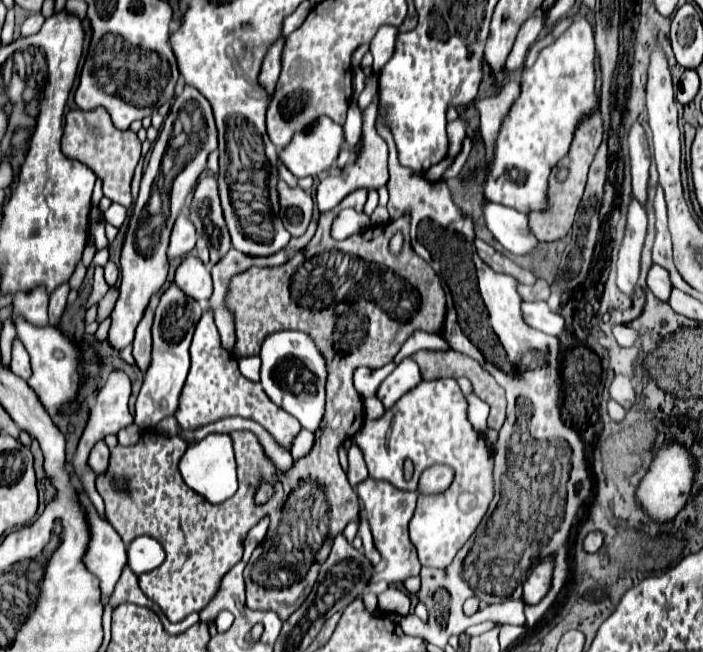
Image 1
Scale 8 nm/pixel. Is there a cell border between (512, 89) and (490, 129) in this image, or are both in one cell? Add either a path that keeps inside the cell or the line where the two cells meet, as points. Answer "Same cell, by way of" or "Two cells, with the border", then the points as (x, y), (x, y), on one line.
Same cell, by way of (495, 107)

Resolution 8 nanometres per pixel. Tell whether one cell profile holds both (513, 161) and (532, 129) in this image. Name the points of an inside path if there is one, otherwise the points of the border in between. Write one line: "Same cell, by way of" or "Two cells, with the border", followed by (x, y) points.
Same cell, by way of (525, 147)

